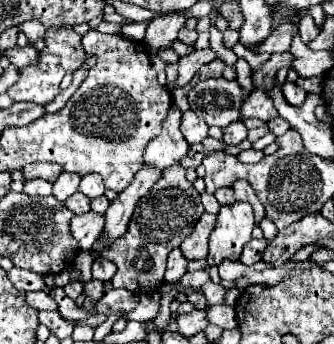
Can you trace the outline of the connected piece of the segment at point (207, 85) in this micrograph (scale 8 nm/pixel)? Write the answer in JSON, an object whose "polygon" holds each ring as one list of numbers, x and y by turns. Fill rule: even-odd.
{"polygon":[[207,78,189,92,191,110,201,116,209,126,225,128,239,120,243,104,243,88,237,80]]}

